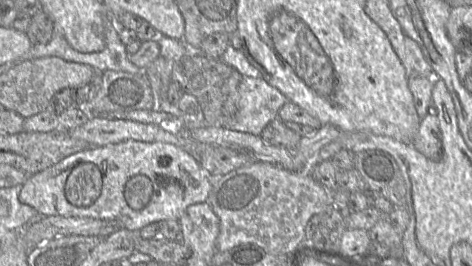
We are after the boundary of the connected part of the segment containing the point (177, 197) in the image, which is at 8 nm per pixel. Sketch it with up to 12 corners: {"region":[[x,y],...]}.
{"region":[[88,147],[28,176],[45,216],[140,231],[206,202],[182,148]]}

